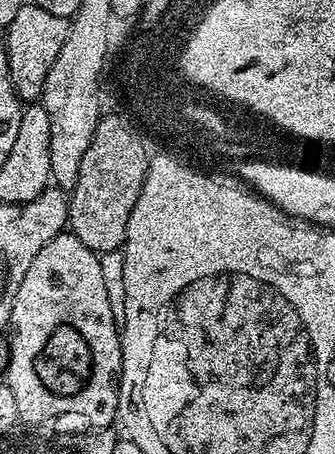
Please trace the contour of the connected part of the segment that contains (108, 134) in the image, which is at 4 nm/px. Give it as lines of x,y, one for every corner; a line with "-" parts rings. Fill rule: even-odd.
101,115
94,130
94,138
90,146
86,146
86,154
82,154
82,166
78,166
78,182
70,189
68,196
67,227
78,238
78,242
85,244
91,252
101,254
123,249
126,226
130,222
134,202
138,202
138,194
144,185
149,163
150,152
144,149
135,126
124,116

